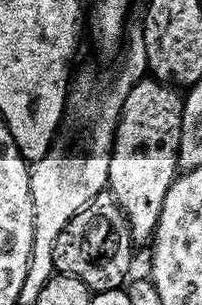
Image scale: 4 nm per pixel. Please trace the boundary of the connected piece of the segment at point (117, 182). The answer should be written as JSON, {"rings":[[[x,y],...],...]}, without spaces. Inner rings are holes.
{"rings":[[[153,77],[142,78],[128,93],[113,125],[106,186],[122,214],[126,216],[126,224],[130,227],[130,238],[135,244],[142,243],[145,239],[147,242],[153,236],[164,197],[179,170],[178,138],[182,120],[182,101],[183,96],[170,84],[160,83]]]}

